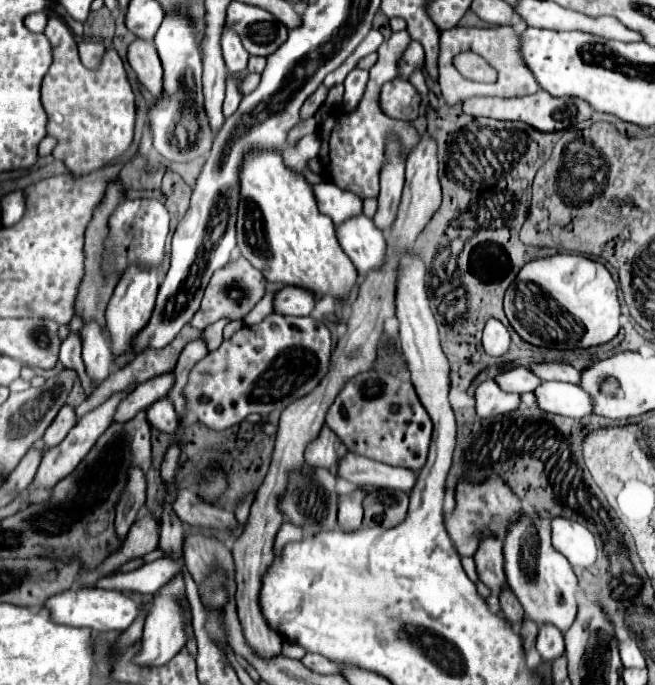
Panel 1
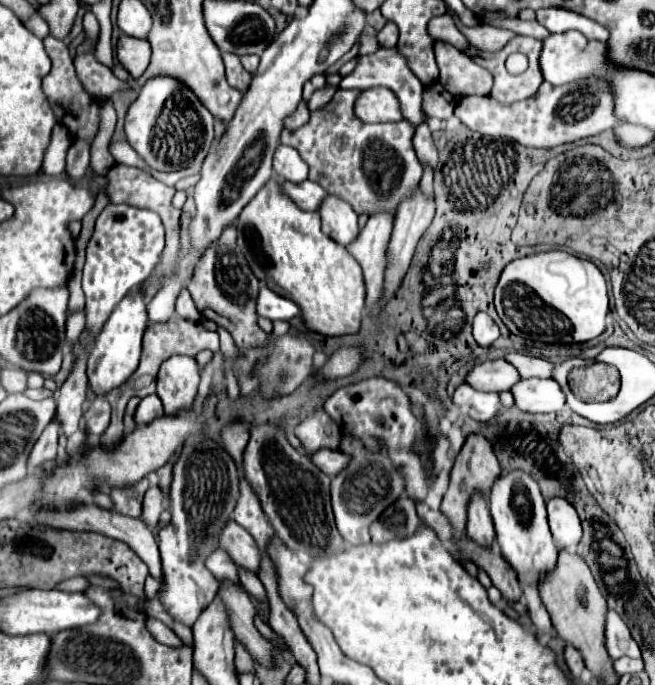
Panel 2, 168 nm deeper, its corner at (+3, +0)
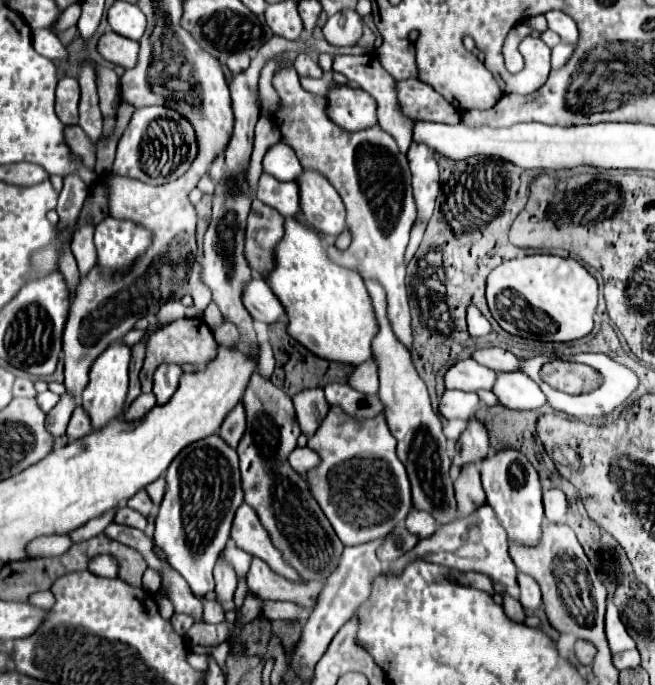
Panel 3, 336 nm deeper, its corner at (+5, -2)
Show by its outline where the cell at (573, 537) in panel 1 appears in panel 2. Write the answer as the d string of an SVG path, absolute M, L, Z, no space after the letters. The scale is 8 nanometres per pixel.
M558 497L548 501L546 505L548 505L550 531L554 535L558 549L574 551L582 541L582 525L576 509L566 499L558 499Z

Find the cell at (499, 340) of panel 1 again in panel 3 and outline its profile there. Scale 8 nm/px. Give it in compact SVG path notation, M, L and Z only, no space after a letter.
M468 305L466 309L466 319L468 319L468 331L472 337L484 337L490 333L490 323L486 321L486 317L480 313L478 307Z

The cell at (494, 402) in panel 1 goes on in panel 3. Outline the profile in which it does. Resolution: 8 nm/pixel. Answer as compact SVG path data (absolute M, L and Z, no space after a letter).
M444 391L440 397L438 411L446 419L462 419L468 421L472 419L474 411L478 409L480 399L476 393L466 393L466 391Z

